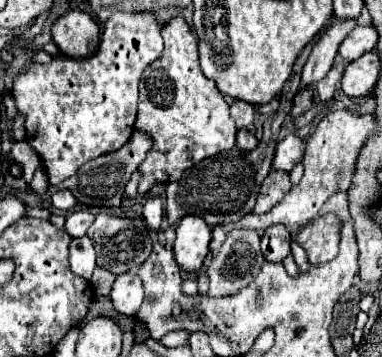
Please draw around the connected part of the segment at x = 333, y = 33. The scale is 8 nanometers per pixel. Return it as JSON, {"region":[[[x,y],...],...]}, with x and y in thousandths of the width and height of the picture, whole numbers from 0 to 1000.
{"region":[[[877,53],[872,70],[851,92],[840,92],[840,104],[819,126],[819,143],[814,143],[814,154],[793,188],[788,244],[809,244],[861,204],[861,193],[872,182],[872,160],[882,154],[887,120],[929,76],[935,76],[935,53]]]}

